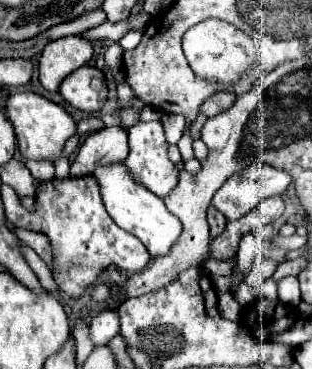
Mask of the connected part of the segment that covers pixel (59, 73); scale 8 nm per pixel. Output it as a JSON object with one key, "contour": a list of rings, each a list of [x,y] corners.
{"contour":[[[67,36],[45,46],[39,58],[39,82],[45,90],[57,92],[59,84],[73,70],[85,66],[93,56],[93,46],[81,36]]]}

